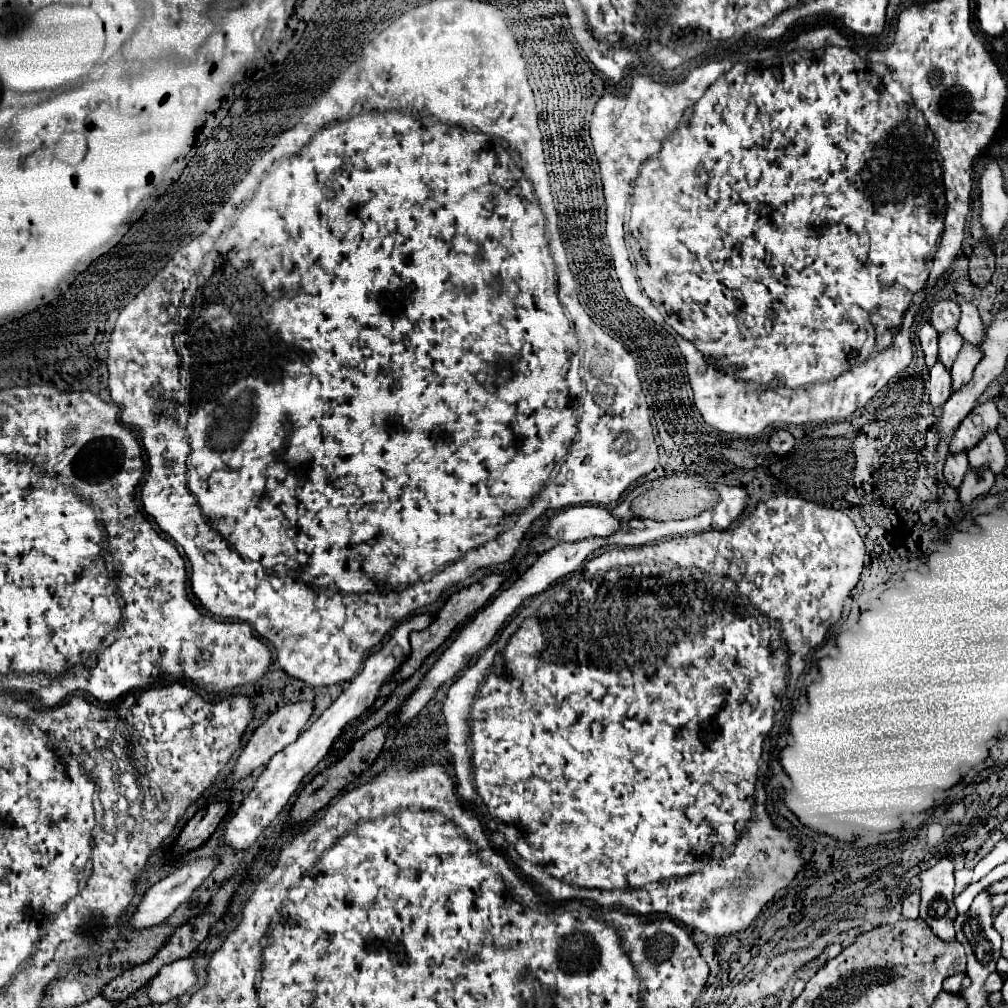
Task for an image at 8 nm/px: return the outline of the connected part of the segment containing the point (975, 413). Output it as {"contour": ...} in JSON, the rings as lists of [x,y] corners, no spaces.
{"contour":[[[986,401],[980,407],[974,407],[970,415],[960,423],[958,431],[952,437],[950,453],[970,449],[974,443],[990,429],[996,429],[998,425],[998,409],[994,401]]]}

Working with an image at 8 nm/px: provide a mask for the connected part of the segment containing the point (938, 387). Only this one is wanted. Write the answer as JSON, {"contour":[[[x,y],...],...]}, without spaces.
{"contour":[[[940,361],[934,363],[934,367],[930,369],[930,377],[928,377],[928,403],[938,407],[942,403],[946,403],[946,399],[952,393],[952,377],[950,377],[950,369],[946,369]]]}

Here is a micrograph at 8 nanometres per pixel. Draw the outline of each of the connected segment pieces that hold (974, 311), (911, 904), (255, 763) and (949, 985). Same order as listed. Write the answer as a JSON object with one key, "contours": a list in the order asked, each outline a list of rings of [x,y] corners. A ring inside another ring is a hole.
{"contours":[[[[960,301],[960,319],[958,319],[958,333],[968,343],[982,343],[982,321],[978,307],[972,301]]],[[[912,893],[902,901],[902,917],[904,919],[916,919],[918,917],[918,905],[920,905],[920,895]]],[[[310,701],[288,703],[288,705],[280,707],[276,713],[272,713],[272,715],[268,717],[268,721],[262,723],[262,725],[254,731],[254,735],[252,735],[250,741],[248,741],[248,745],[246,745],[244,751],[240,753],[238,763],[236,763],[236,767],[234,767],[234,779],[244,779],[244,777],[248,777],[248,775],[254,773],[258,767],[266,765],[266,763],[272,759],[272,755],[276,755],[278,751],[282,751],[286,745],[294,743],[296,737],[304,731],[304,727],[306,727],[306,723],[308,723],[308,719],[310,719],[312,713],[314,713],[314,703],[310,703]]],[[[956,973],[956,975],[948,977],[944,981],[944,991],[948,991],[948,993],[960,993],[964,977],[966,977],[966,973]]]]}

